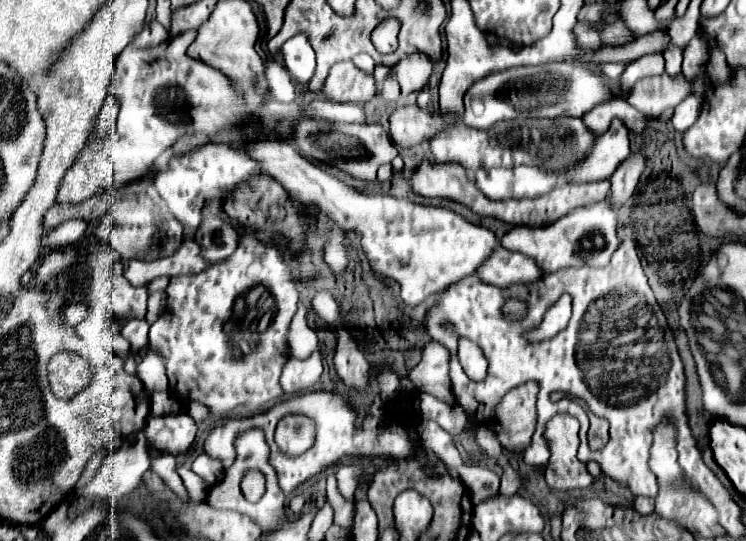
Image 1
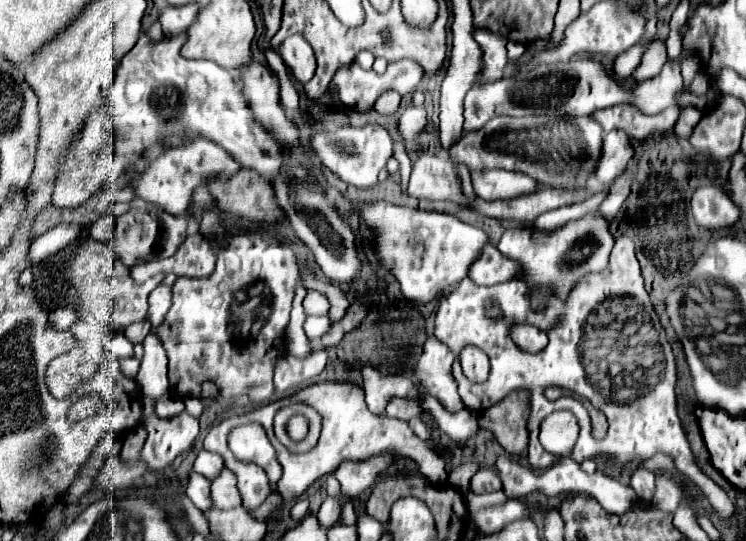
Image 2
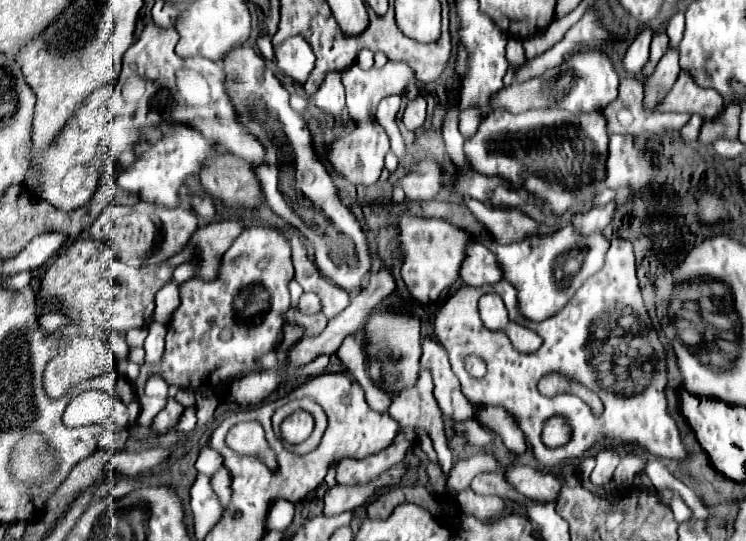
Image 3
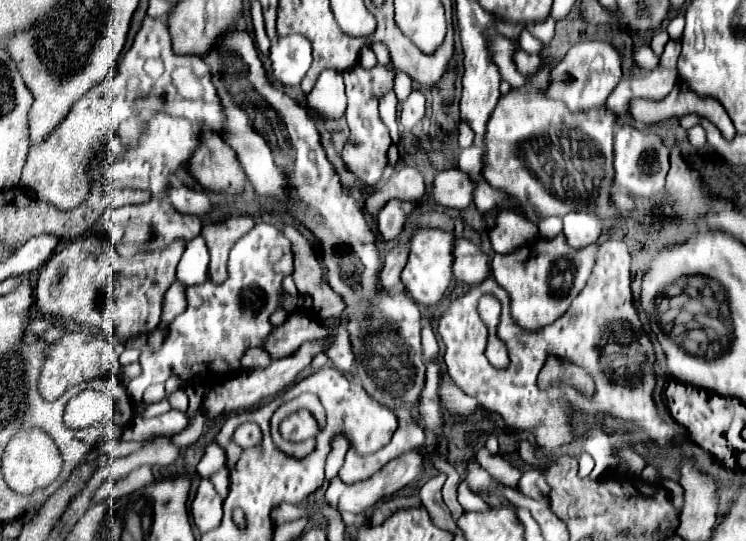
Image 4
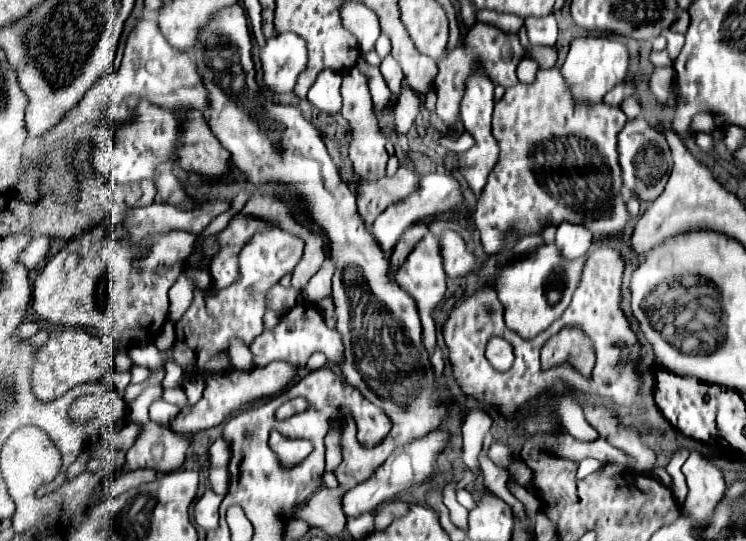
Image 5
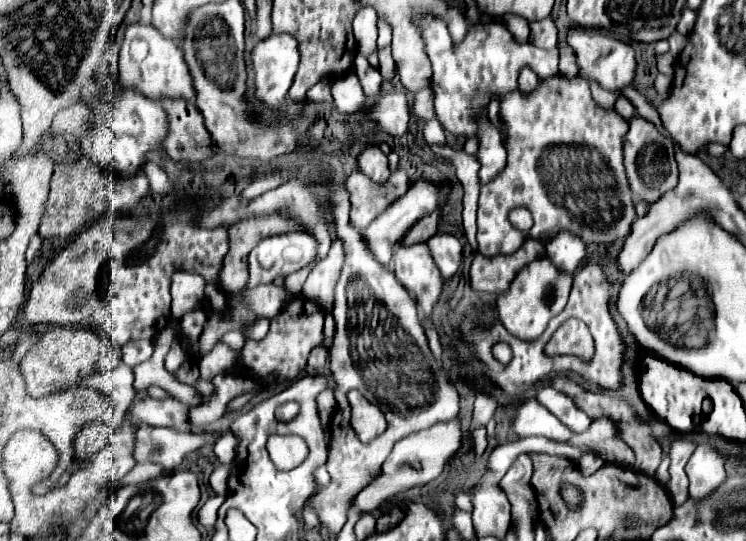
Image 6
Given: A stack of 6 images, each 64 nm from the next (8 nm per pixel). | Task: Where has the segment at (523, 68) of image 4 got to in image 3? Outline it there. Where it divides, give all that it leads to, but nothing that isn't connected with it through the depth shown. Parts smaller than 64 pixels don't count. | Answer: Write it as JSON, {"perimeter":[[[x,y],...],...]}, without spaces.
{"perimeter":[[[510,38],[508,40],[506,58],[508,58],[508,62],[512,62],[516,66],[522,66],[526,62],[526,58],[524,58],[524,46],[522,46],[522,40],[520,38]]]}

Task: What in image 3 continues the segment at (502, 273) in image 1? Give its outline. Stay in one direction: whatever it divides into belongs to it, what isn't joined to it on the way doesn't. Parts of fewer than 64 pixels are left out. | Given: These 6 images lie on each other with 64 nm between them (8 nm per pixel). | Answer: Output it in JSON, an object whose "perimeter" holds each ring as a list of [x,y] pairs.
{"perimeter":[[[472,244],[466,250],[466,260],[462,264],[460,278],[468,286],[484,286],[484,284],[496,284],[504,276],[496,260],[496,254],[492,254],[484,244]]]}

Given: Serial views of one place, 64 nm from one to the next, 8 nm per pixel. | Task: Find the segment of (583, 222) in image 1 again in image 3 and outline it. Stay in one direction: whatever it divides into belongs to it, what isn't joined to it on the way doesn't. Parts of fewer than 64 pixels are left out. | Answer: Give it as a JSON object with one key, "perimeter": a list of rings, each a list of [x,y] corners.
{"perimeter":[[[566,226],[548,236],[532,234],[512,244],[494,242],[490,248],[498,256],[498,262],[504,270],[504,280],[508,280],[518,290],[522,316],[532,322],[542,322],[566,306],[584,280],[604,266],[610,240],[600,230],[592,232],[590,236],[582,236],[572,226]]]}

